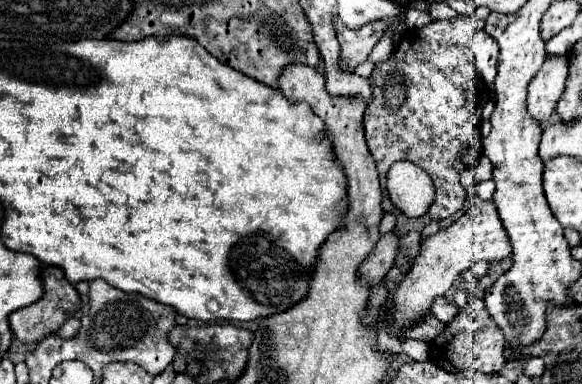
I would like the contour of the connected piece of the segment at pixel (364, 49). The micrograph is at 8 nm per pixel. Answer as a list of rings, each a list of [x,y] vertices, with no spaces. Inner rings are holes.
[[[335,17],[333,25],[335,25],[337,41],[341,45],[339,57],[341,57],[341,61],[347,63],[349,71],[353,71],[359,63],[363,63],[369,57],[371,49],[383,37],[383,33],[391,25],[391,21],[375,21],[375,23],[361,27],[359,31],[347,31],[345,29],[345,33],[343,33],[343,25],[341,25],[339,17]]]

